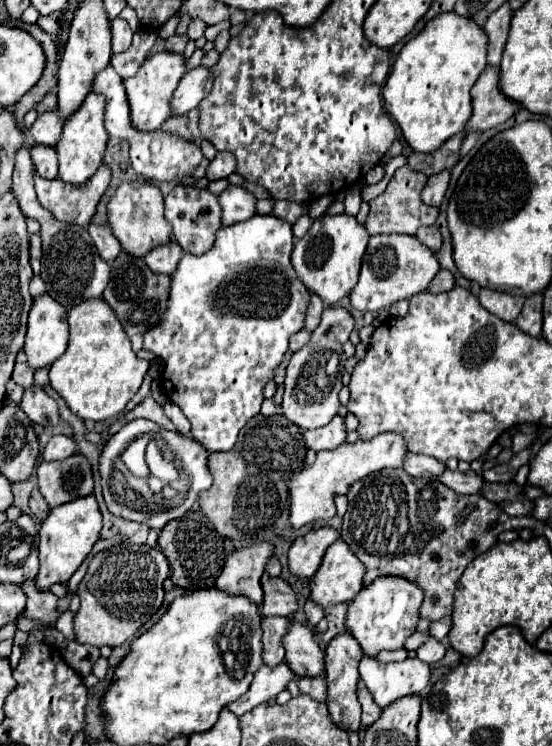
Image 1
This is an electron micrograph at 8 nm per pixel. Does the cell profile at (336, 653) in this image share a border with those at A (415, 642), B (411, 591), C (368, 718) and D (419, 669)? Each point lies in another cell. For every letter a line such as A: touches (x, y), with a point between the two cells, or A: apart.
A: apart
B: touches (356, 640)
C: touches (359, 701)
D: touches (358, 667)

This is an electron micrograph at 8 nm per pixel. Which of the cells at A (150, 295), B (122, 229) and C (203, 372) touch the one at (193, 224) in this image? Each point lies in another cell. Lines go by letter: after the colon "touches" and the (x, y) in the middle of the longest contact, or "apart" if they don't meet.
A: apart
B: touches (165, 217)
C: touches (210, 249)

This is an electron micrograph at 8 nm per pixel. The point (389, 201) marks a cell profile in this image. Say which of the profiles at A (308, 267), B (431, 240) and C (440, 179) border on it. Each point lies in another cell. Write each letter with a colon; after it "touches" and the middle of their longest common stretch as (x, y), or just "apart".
A: touches (367, 230)
B: touches (424, 226)
C: touches (423, 200)

